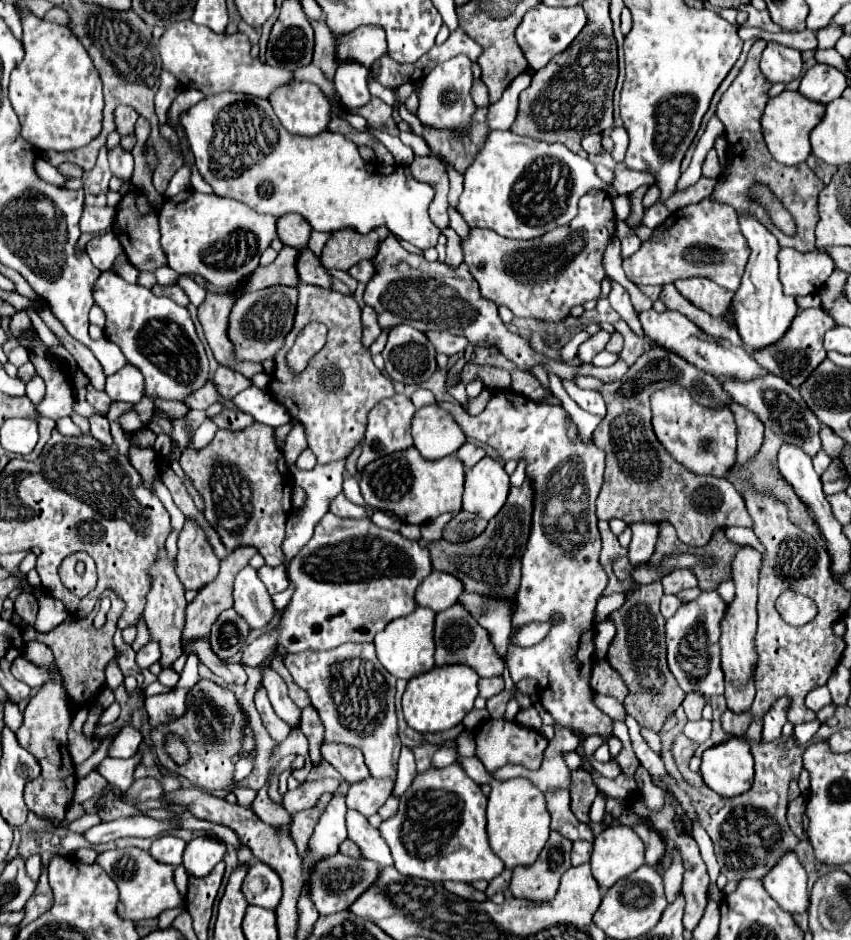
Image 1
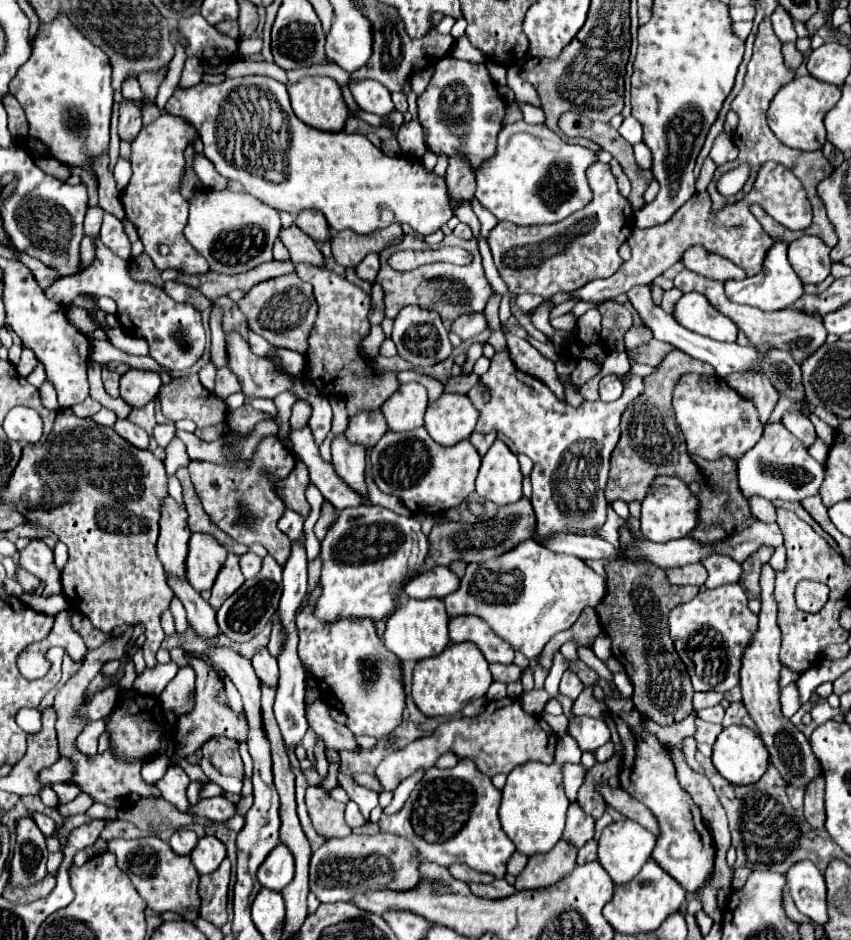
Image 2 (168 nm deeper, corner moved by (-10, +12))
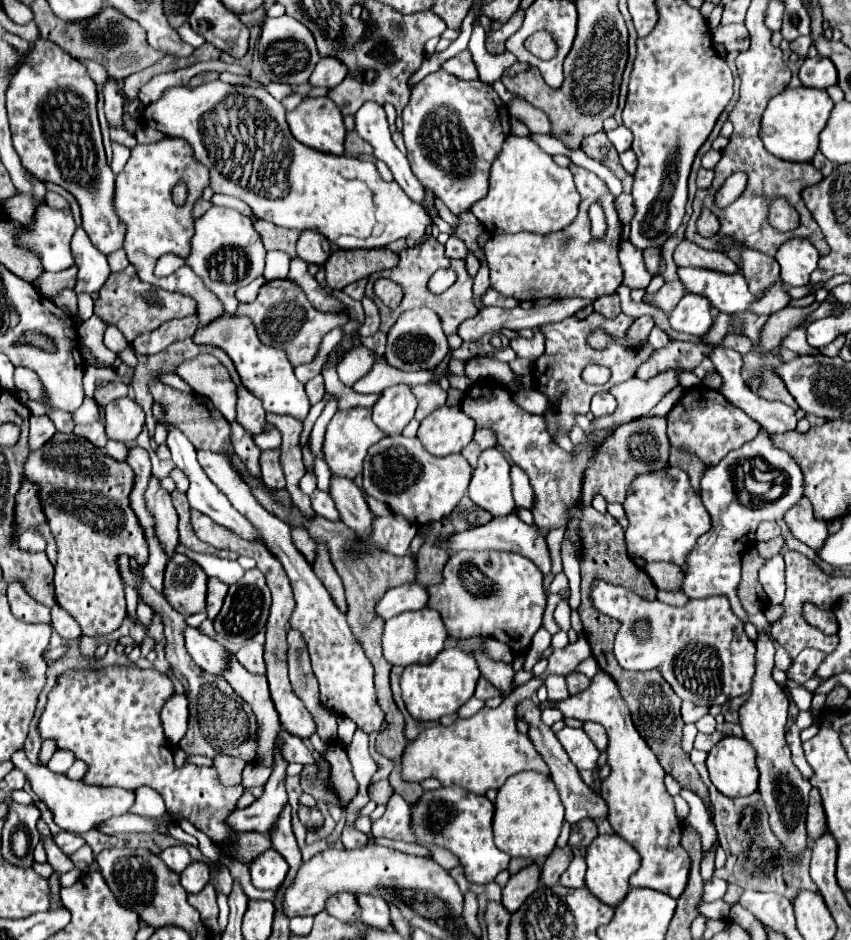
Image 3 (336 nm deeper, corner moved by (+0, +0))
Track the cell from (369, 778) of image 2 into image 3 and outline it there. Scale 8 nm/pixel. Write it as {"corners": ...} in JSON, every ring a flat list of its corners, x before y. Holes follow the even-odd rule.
{"corners":[[381,780,381,782,375,782,369,786,369,798,375,804,387,804,391,794,393,794,393,788,391,788,389,780]]}

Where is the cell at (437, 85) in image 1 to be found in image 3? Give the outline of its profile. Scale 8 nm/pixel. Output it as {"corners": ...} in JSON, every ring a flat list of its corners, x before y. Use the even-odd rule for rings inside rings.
{"corners":[[441,70,433,72,413,88,411,100,403,110,403,124,407,160,413,168,413,174,423,186,431,188,453,214,469,210,473,200,479,200,487,194,491,162,495,160,503,140,509,136,507,106,489,84,483,84,481,80,465,82]]}

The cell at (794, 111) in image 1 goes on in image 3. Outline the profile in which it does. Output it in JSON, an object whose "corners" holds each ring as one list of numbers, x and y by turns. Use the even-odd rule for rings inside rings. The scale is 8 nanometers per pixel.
{"corners":[[787,88,773,96,763,112,761,120,761,140,773,156,789,162,811,162,819,146,819,132,825,128,827,118,833,110,833,100,825,90,819,88]]}

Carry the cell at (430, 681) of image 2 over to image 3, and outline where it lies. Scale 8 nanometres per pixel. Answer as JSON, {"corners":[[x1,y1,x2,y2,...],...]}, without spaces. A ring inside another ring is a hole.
{"corners":[[445,648,431,662,431,666,419,664,403,670,403,676,401,676,403,702,415,720,435,722,441,716,455,714,473,696,477,678,479,678,479,668,471,654,467,654,461,648]]}

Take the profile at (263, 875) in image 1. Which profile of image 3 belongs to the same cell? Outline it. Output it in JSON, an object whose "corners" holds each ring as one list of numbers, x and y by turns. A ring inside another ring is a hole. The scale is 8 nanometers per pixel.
{"corners":[[269,848,251,862,249,870,251,870,251,882,255,888,277,890,283,884,289,866,283,860,283,856,279,856,279,852]]}

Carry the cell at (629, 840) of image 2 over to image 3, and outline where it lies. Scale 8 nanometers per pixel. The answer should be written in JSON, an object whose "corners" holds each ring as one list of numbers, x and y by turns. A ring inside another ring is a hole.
{"corners":[[607,834,607,836,597,836,589,848,587,848,587,874,585,874,585,886,605,904,617,906,625,894,629,892,629,878,633,872,639,870,641,866,641,856,635,852,635,848,627,842,621,840,617,834]]}

